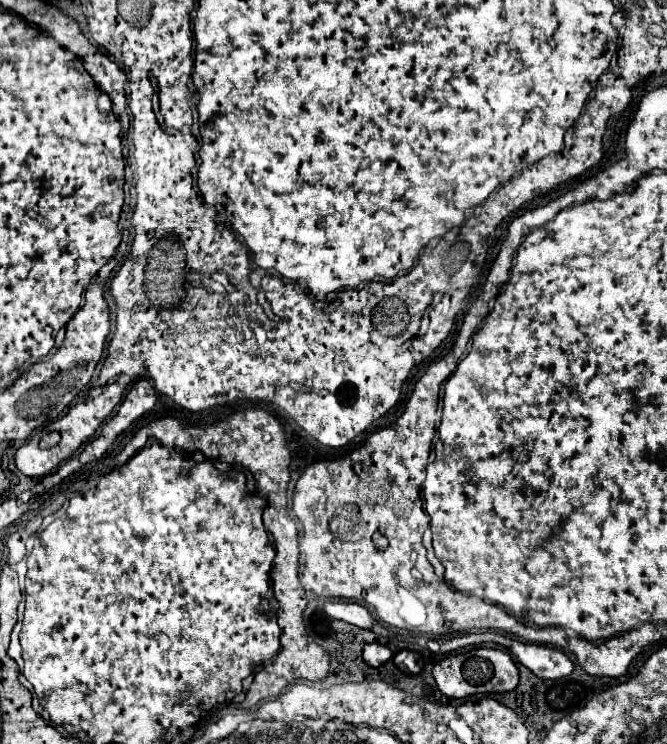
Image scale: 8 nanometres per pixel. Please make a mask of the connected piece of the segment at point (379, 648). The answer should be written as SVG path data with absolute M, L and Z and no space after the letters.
M373 642L373 644L365 644L365 648L363 648L363 660L369 666L377 668L377 666L385 664L389 658L391 658L391 650L387 646L383 646L383 644Z

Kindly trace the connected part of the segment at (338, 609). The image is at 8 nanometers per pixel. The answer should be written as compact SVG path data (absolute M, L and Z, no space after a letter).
M327 602L325 614L335 620L343 620L347 624L353 624L357 628L365 628L365 630L372 630L371 626L374 627L376 624L382 625L377 621L375 623L375 618L369 614L369 610L357 602Z

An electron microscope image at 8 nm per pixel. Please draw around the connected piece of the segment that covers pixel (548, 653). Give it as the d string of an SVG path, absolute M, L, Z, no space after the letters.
M513 642L511 652L515 658L543 680L557 680L573 672L573 662L553 646L537 646L531 642Z

